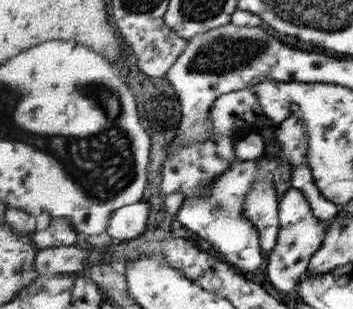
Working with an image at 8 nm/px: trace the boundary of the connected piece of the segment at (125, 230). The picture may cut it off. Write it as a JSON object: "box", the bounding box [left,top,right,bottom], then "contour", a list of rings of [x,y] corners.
{"box":[109,201,150,241],"contour":[[[138,201],[138,204],[131,204],[120,208],[114,213],[110,221],[109,234],[122,241],[133,241],[146,235],[148,224],[150,224],[150,203]]]}

